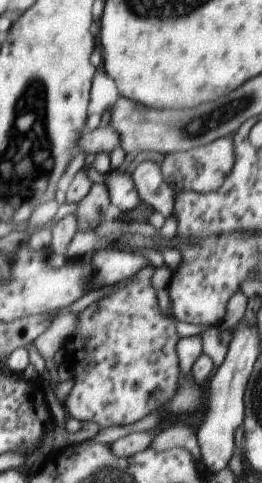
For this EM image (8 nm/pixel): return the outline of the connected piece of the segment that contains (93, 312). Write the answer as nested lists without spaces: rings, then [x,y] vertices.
[[[151,266],[143,268],[135,278],[131,276],[130,282],[126,287],[120,287],[113,291],[112,289],[107,291],[103,296],[95,303],[91,304],[89,308],[83,307],[83,312],[79,312],[79,322],[77,322],[77,328],[73,334],[69,334],[68,345],[64,345],[60,353],[59,362],[65,362],[71,369],[71,376],[69,379],[73,380],[73,386],[68,394],[65,402],[66,411],[69,415],[80,422],[95,422],[100,428],[108,428],[112,426],[124,426],[127,424],[133,424],[141,418],[145,418],[147,414],[151,414],[154,410],[160,410],[167,402],[171,402],[175,396],[177,396],[177,388],[179,388],[179,374],[181,372],[181,364],[178,362],[178,345],[177,330],[175,330],[175,320],[173,318],[167,318],[163,316],[163,312],[159,310],[157,306],[157,296],[155,296],[155,288],[151,288],[149,280],[151,280]]]

